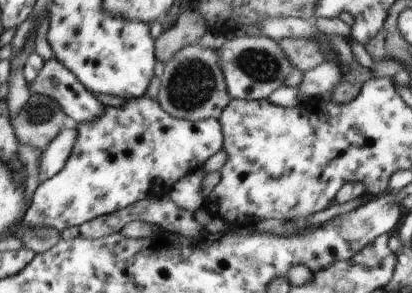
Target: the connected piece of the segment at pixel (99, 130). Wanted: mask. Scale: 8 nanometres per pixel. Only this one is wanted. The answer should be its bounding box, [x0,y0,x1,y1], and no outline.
[21,92,224,233]

